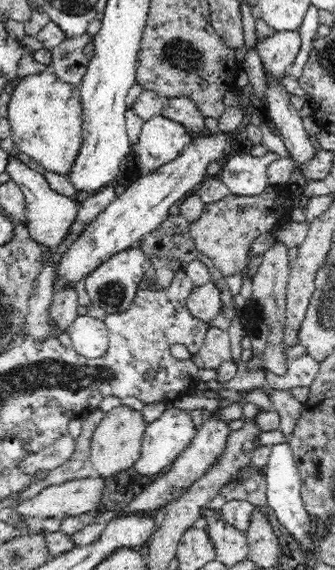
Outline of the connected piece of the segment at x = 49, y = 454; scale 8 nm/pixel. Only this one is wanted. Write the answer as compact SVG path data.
M67 432L47 448L39 449L37 453L29 453L23 462L22 468L26 474L32 475L39 470L54 470L68 462L76 448L76 438Z

